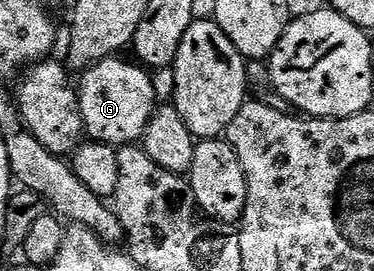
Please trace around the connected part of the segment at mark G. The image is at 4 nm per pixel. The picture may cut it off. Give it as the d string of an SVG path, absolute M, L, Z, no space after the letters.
M120 57L102 59L87 68L83 72L84 80L80 85L78 83L85 132L95 142L106 143L117 149L143 140L144 131L158 106L156 87L148 76L151 74L143 66L132 63L123 63Z

